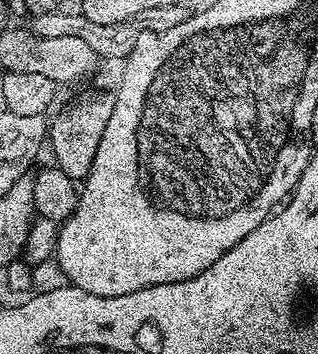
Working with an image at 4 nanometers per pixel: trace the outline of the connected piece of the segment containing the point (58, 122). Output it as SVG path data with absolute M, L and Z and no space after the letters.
M114 89L109 90L85 90L77 95L69 104L65 105L57 114L52 118L49 124L48 145L53 152L53 162L57 165L65 175L71 176L76 181L82 181L86 175L89 174L91 164L94 163L96 149L99 148L99 143L103 138L103 131L107 128L107 122L111 118L112 109L115 108L115 100L117 94Z

